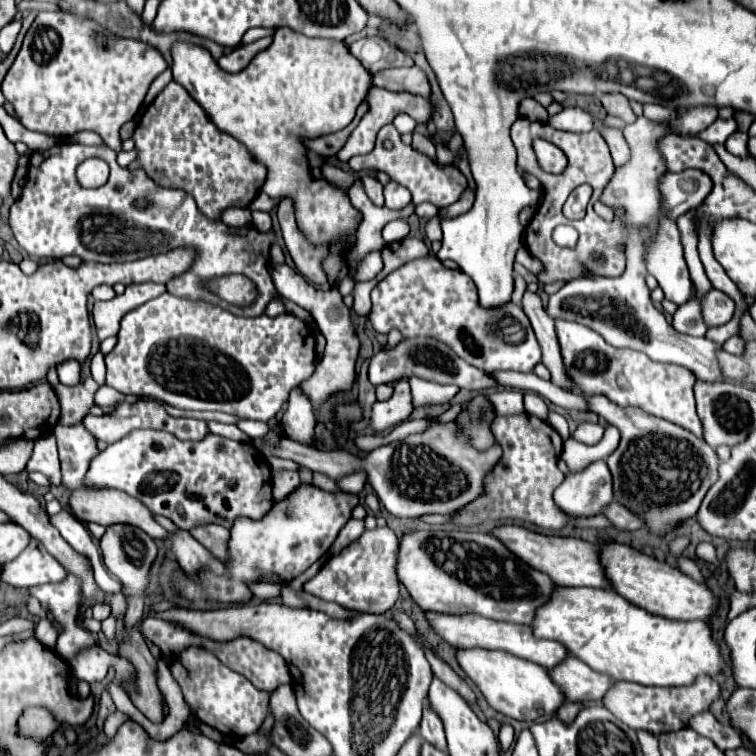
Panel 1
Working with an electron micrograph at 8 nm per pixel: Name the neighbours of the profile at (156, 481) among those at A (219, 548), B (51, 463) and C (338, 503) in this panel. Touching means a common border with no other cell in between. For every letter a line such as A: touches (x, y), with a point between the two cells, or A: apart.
A: touches (208, 524)
B: apart
C: touches (252, 518)

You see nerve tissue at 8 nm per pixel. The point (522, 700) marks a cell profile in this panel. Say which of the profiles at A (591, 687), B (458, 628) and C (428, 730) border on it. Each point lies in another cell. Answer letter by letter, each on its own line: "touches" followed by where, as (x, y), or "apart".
A: touches (557, 684)
B: touches (507, 652)
C: apart

